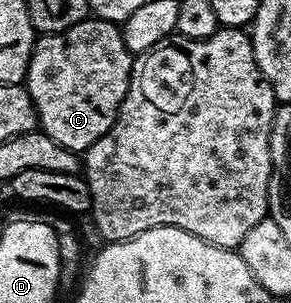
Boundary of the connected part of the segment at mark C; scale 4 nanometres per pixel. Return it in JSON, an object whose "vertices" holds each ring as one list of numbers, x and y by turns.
{"vertices":[[88,17,64,31,40,34,31,51,25,80,27,92,35,106,38,126,53,137,57,145,76,153,86,153,98,139,109,133,131,84,132,62,133,56,125,45,120,24,110,23,107,19]]}

